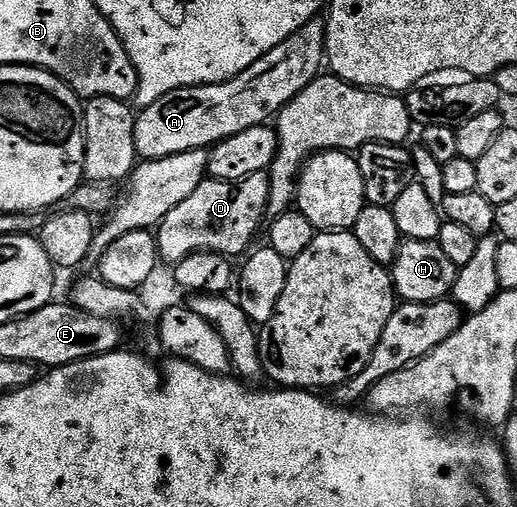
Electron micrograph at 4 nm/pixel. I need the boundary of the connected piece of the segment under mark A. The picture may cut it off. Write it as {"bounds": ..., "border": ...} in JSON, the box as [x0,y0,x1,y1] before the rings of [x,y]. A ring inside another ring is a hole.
{"bounds":[135,18,327,161],"border":[[[322,18],[311,19],[300,31],[293,33],[277,49],[265,53],[245,73],[233,77],[224,83],[214,83],[204,87],[186,87],[177,89],[173,93],[165,93],[153,105],[142,108],[135,117],[135,144],[139,159],[146,161],[148,159],[164,159],[173,157],[177,153],[189,153],[190,151],[202,151],[210,148],[212,145],[233,137],[237,133],[245,133],[245,129],[253,129],[270,124],[278,116],[280,109],[305,85],[309,85],[313,80],[319,78],[325,67],[325,56],[327,53],[327,24]]]}

